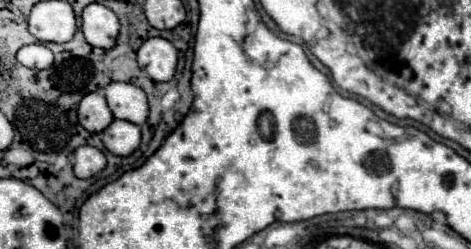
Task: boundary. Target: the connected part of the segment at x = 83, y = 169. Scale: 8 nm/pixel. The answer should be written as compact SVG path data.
M91 145L79 147L73 155L73 171L79 179L89 179L89 177L97 175L99 171L105 169L105 165L107 165L105 155Z

